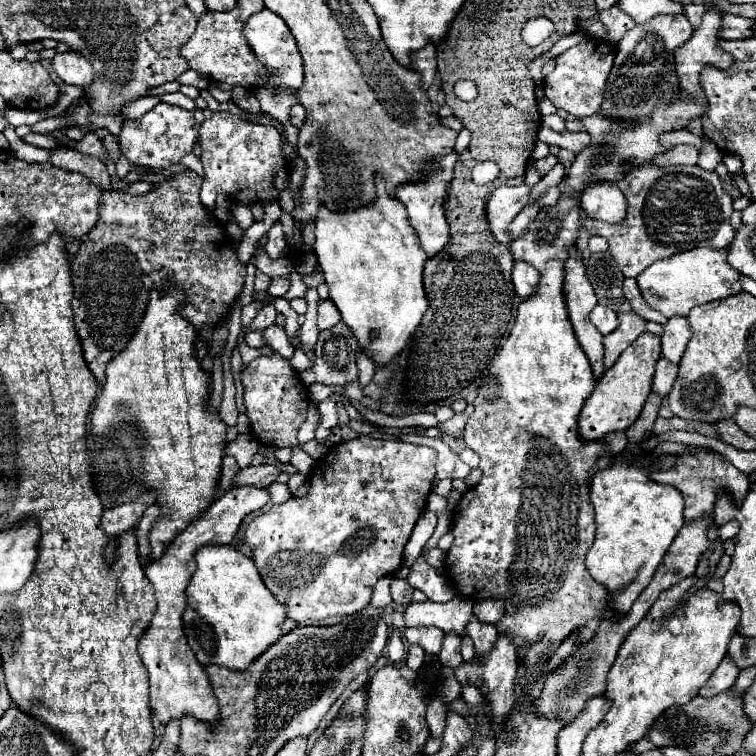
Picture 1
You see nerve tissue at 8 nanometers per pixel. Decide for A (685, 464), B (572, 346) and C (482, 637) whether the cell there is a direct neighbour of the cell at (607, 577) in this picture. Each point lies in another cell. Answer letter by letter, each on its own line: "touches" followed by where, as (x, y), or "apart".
A: touches (670, 485)
B: touches (595, 535)
C: apart

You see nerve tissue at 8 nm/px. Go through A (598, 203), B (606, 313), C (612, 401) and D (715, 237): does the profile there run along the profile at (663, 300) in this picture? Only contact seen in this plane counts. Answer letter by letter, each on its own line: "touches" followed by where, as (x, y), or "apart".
A: apart
B: apart
C: apart
D: touches (678, 253)

